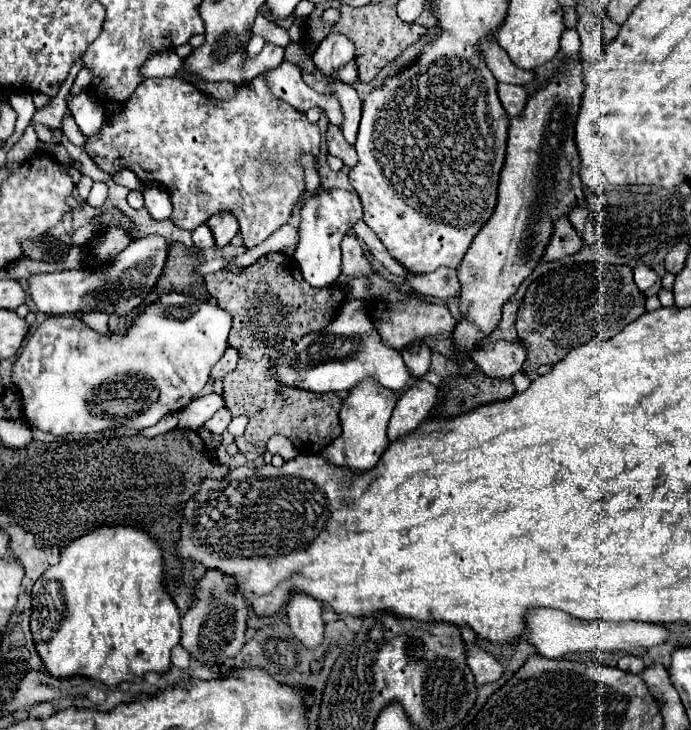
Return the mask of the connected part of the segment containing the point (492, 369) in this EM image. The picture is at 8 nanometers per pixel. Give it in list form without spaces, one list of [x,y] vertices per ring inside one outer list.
[[[493,342],[491,346],[473,350],[471,358],[483,374],[497,380],[507,380],[521,370],[525,362],[525,348],[519,342]]]

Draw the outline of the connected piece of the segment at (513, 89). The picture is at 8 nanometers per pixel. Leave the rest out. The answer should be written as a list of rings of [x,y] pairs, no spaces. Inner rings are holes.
[[[499,82],[497,84],[497,94],[499,94],[499,100],[503,104],[503,108],[507,110],[509,116],[519,116],[523,106],[525,106],[525,100],[527,100],[527,90],[523,86],[511,86],[511,84],[503,84]]]

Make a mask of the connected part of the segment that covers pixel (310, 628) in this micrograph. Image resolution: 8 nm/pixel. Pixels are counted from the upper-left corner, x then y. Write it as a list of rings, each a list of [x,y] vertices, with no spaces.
[[[291,592],[287,600],[287,616],[291,632],[307,648],[315,648],[323,640],[321,604],[313,596],[305,596],[303,592]]]

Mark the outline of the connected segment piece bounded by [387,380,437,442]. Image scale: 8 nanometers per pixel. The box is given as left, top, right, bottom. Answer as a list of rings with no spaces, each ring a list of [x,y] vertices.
[[[419,380],[407,392],[403,392],[395,404],[389,422],[389,442],[395,442],[397,438],[415,432],[415,428],[419,428],[419,424],[423,424],[429,418],[431,410],[437,404],[435,400],[437,388],[425,380]]]

